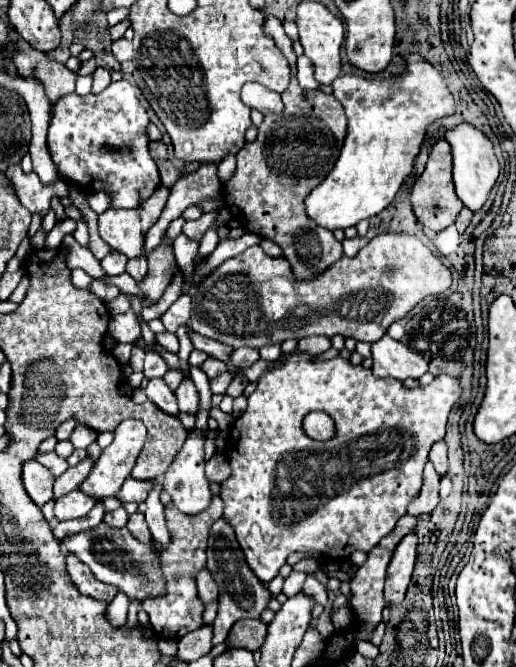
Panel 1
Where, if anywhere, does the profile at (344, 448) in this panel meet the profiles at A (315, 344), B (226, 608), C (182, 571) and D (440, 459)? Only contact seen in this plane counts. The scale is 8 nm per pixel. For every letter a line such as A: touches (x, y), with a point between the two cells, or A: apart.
A: touches (306, 352)
B: touches (243, 552)
C: touches (223, 504)
D: touches (431, 447)

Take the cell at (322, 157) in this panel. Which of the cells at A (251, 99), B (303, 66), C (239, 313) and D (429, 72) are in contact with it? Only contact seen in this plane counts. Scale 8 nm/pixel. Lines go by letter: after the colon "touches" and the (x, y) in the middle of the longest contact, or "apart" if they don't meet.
A: touches (281, 110)
B: touches (298, 81)
C: touches (311, 276)
D: touches (330, 170)

